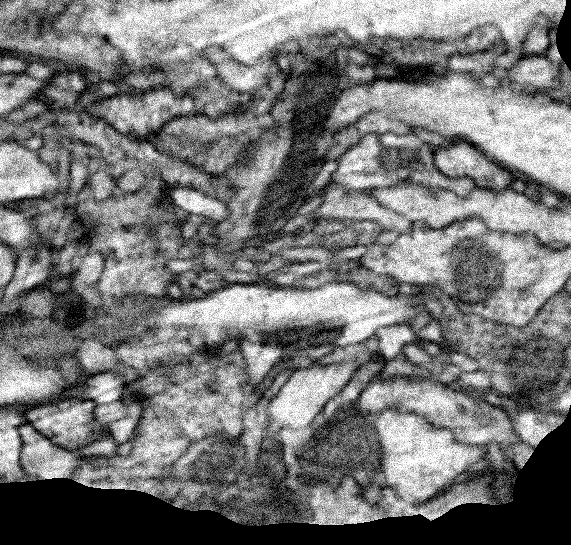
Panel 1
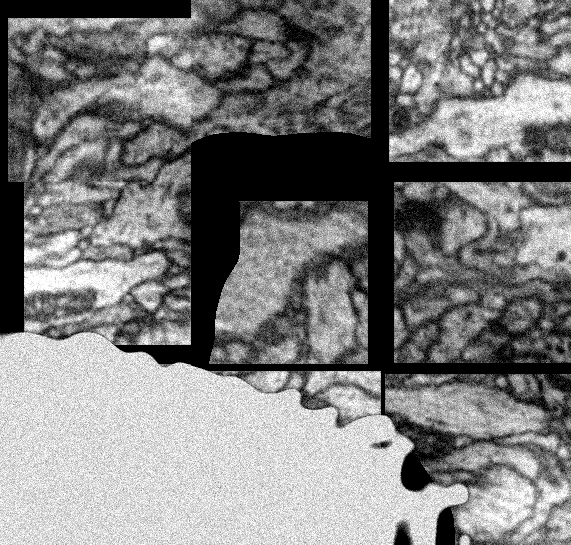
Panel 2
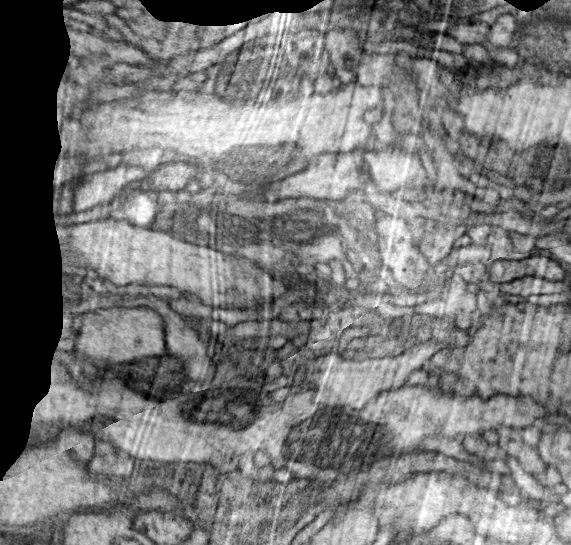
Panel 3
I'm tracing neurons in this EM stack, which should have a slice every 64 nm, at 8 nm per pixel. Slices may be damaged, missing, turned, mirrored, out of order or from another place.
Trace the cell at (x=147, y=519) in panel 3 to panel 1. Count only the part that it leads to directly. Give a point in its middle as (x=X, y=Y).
(x=69, y=425)

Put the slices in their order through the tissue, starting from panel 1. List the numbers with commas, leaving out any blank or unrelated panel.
1, 2, 3

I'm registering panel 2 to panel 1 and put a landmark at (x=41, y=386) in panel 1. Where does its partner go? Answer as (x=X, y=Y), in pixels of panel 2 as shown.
(x=363, y=231)

